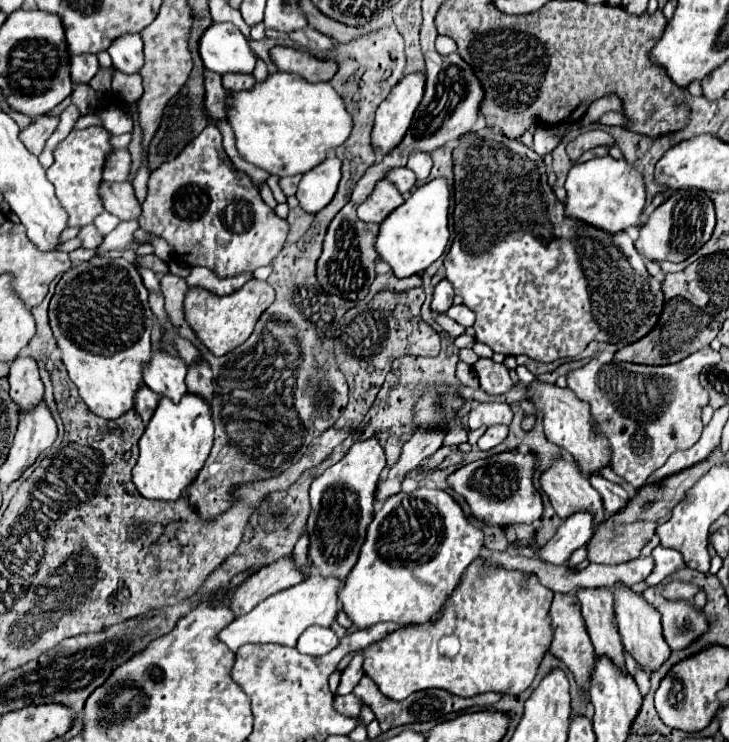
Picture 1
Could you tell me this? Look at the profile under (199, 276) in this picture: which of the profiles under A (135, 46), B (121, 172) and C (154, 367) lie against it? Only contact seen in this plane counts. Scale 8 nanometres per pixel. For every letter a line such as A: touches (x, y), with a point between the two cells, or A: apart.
A: apart
B: apart
C: apart

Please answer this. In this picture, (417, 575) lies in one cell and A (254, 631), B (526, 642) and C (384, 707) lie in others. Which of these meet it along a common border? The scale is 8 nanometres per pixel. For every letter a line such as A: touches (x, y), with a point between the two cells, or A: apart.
A: touches (338, 595)
B: touches (458, 583)
C: apart

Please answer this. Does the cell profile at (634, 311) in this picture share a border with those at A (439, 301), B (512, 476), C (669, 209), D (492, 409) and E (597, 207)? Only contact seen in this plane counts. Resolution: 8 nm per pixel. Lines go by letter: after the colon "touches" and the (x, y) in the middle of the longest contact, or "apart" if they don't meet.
A: touches (451, 284)
B: apart
C: touches (639, 251)
D: apart
E: touches (590, 223)

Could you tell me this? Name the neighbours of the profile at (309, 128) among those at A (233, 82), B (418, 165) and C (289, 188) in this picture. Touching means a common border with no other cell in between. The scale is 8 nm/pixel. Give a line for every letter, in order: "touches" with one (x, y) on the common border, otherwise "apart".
A: touches (242, 90)
B: apart
C: touches (291, 175)

